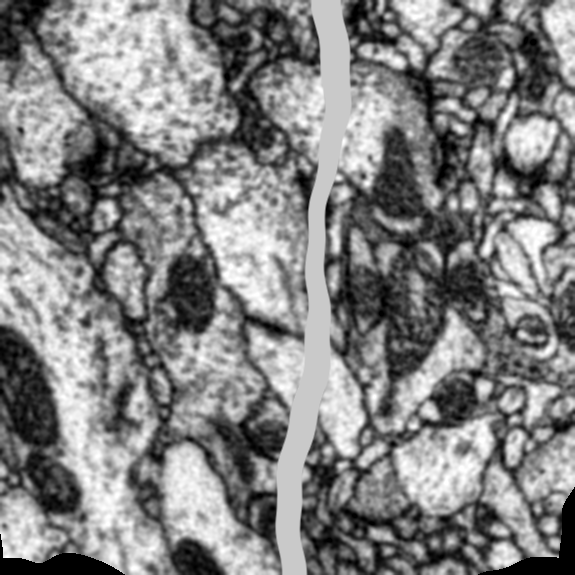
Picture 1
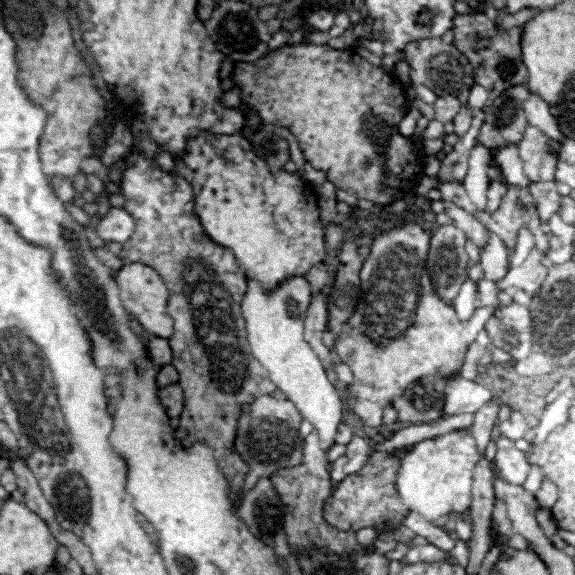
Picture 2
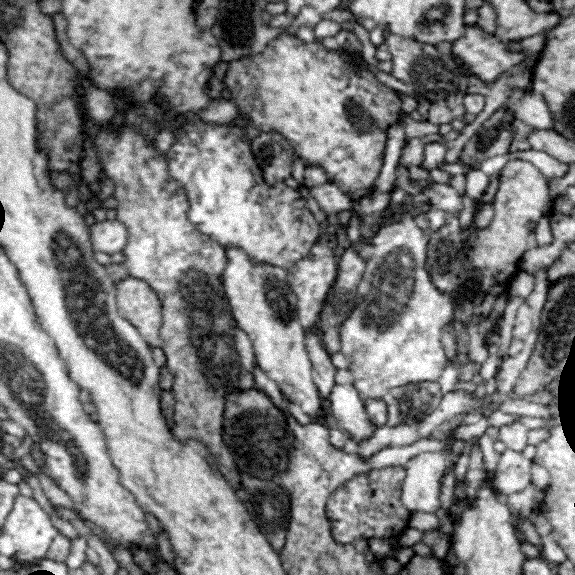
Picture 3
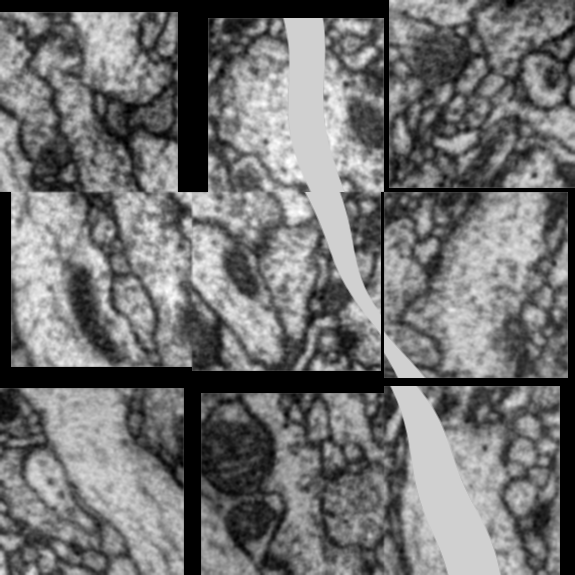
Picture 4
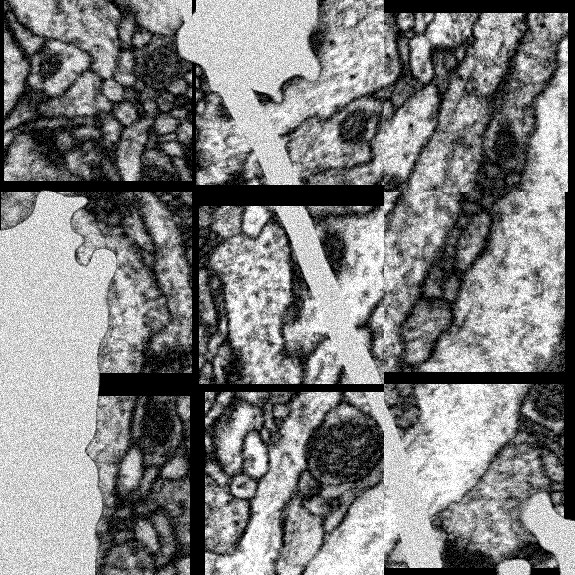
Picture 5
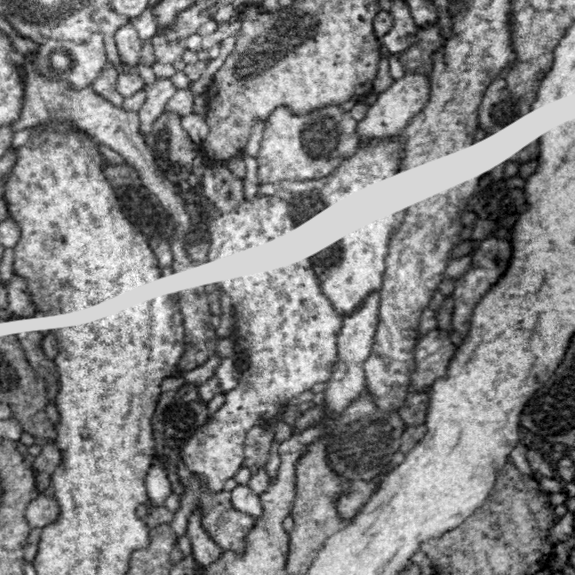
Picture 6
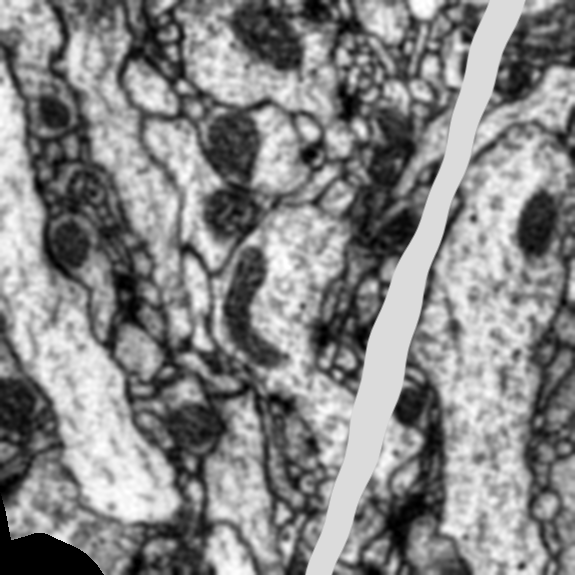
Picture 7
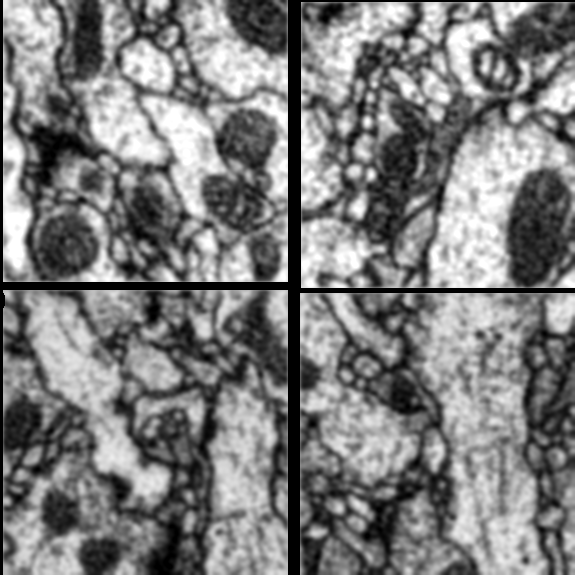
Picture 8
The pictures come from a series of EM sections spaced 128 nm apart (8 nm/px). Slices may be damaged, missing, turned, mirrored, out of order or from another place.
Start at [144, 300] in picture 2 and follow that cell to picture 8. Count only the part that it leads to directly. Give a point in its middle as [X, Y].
[153, 367]

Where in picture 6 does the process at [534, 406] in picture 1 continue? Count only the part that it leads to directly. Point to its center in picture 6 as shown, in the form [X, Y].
[46, 463]

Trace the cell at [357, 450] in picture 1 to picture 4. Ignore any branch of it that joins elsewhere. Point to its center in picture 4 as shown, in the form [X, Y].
[219, 267]

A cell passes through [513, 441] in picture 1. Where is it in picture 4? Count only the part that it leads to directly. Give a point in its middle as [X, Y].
[521, 497]

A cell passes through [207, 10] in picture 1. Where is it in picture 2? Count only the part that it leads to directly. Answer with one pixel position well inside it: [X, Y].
[205, 8]

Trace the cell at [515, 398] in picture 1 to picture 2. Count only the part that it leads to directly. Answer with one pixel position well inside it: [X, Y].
[483, 424]

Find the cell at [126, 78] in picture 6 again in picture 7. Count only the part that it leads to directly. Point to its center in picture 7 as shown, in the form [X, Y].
[424, 95]

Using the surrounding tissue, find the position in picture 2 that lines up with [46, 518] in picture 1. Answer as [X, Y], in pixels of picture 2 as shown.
[56, 522]

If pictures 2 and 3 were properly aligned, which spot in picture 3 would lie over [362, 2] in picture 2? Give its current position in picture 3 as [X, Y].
[359, 5]

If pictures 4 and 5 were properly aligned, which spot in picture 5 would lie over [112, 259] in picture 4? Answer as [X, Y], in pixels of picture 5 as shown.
[452, 268]

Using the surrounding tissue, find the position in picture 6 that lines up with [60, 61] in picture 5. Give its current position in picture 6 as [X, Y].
[62, 62]

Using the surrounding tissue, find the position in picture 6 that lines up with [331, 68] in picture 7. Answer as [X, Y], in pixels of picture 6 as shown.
[232, 58]

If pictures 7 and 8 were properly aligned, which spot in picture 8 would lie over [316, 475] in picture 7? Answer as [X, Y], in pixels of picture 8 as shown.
[341, 484]

